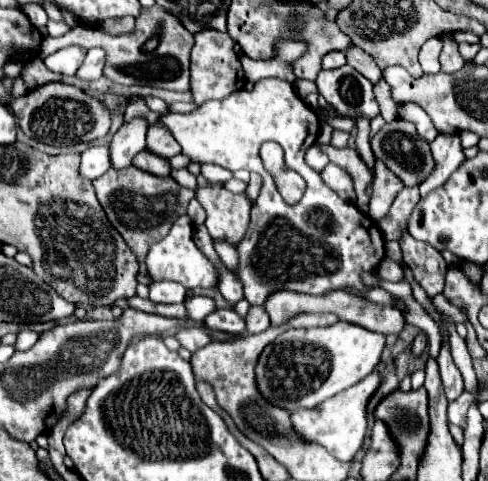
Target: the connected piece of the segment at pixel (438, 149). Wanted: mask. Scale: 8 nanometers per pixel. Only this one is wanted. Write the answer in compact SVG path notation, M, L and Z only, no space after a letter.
M440 134L432 144L432 154L436 160L436 170L420 184L420 196L424 198L428 192L440 188L446 184L446 180L450 178L452 172L456 172L466 156L464 150L460 146L460 136L458 134Z

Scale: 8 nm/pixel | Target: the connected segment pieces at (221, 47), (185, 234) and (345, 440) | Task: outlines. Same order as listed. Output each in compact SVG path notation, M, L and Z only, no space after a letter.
M202 30L194 34L194 46L190 56L190 92L194 96L194 104L202 104L212 98L226 98L236 90L242 90L246 84L242 64L238 54L234 52L234 40L226 32L218 30Z
M180 216L170 232L156 242L148 256L146 256L146 266L148 266L148 274L158 282L158 280L174 280L180 282L186 288L210 288L218 284L218 276L214 266L210 264L210 260L206 260L206 256L196 248L194 240L192 240L192 222L188 216Z
M372 372L366 378L362 378L358 384L332 396L330 400L322 402L316 408L298 408L292 414L294 428L298 428L298 434L304 436L306 440L314 440L314 442L322 444L334 458L352 460L354 454L364 444L364 436L366 436L366 428L368 428L366 406L382 382L384 382L384 376L380 372Z

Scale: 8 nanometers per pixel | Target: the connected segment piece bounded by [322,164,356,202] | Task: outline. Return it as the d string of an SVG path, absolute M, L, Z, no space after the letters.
M328 164L324 170L322 170L322 178L326 180L326 184L330 184L330 188L334 188L344 200L348 202L354 202L356 200L356 192L354 192L354 186L352 186L352 178L346 170L338 168L336 164Z

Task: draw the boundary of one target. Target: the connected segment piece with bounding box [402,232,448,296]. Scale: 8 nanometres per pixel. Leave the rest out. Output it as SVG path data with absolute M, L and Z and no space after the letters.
M406 232L406 236L402 238L402 254L404 262L412 268L414 278L420 282L428 296L436 296L444 290L444 276L448 264L436 248L414 240Z

